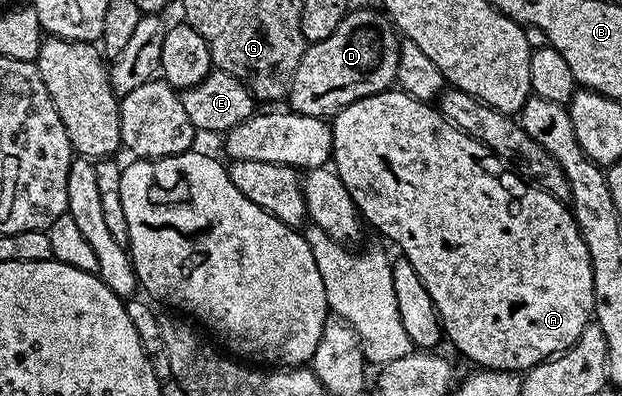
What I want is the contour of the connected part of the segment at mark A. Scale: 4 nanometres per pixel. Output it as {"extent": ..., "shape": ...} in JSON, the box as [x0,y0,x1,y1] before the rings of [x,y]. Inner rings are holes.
{"extent":[332,91,594,374],"shape":[[[401,91],[373,93],[370,97],[344,107],[333,117],[332,128],[334,130],[332,167],[340,175],[344,187],[348,187],[348,195],[352,195],[363,222],[367,226],[375,225],[392,244],[398,245],[399,251],[402,252],[399,254],[408,263],[412,263],[416,275],[420,275],[436,307],[438,320],[442,322],[442,332],[447,342],[451,341],[468,360],[475,361],[478,364],[475,366],[517,374],[533,369],[542,361],[557,357],[578,342],[579,335],[592,321],[594,284],[588,247],[580,235],[578,225],[574,222],[573,212],[563,202],[555,199],[545,189],[539,189],[537,185],[523,179],[488,147],[484,147],[468,134],[461,133],[456,126],[442,118],[442,114],[433,104],[418,101]]]}

